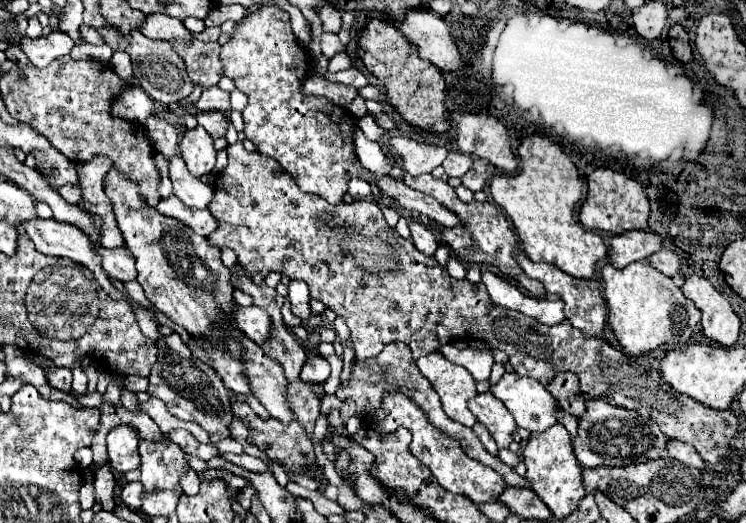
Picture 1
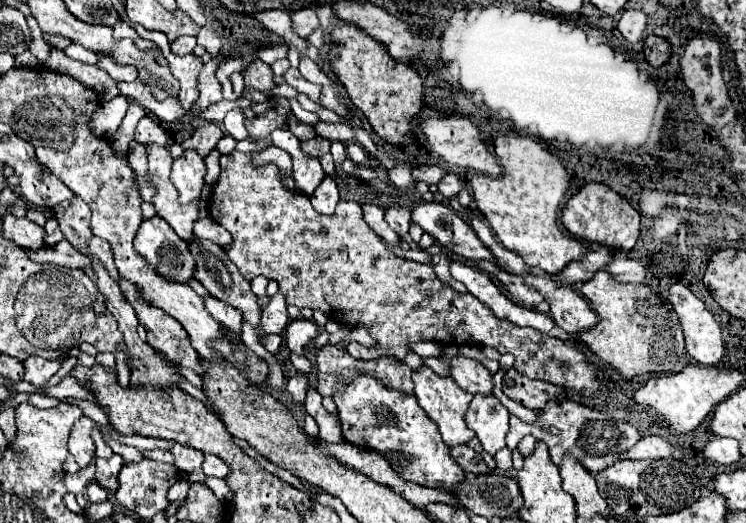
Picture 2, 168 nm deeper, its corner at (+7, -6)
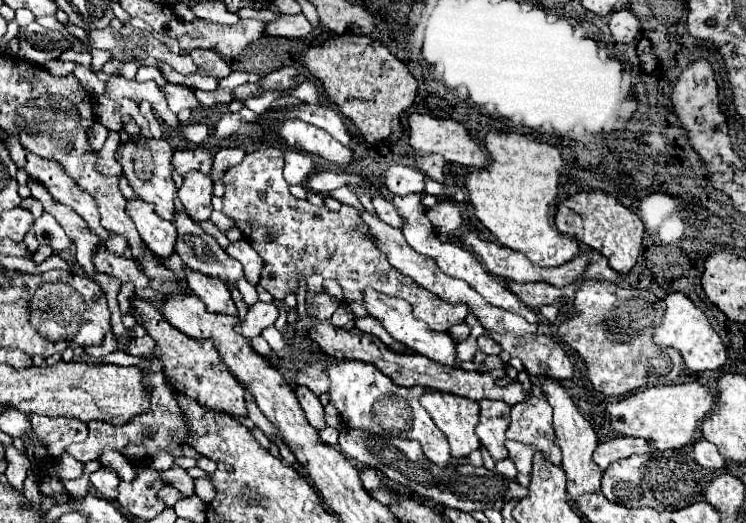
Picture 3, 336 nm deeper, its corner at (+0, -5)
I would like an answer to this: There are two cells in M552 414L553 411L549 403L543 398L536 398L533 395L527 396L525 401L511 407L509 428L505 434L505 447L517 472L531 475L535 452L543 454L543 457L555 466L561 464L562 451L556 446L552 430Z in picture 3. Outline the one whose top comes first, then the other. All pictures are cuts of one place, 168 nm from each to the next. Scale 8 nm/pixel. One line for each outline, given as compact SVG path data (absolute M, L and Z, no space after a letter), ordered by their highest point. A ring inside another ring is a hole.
M527 396L525 401L511 407L506 439L515 439L526 447L543 454L551 464L559 466L562 451L556 446L552 430L553 411L543 398Z
M506 439L505 447L508 450L508 457L515 464L517 472L531 475L534 449L526 447L521 442L516 442L515 439Z

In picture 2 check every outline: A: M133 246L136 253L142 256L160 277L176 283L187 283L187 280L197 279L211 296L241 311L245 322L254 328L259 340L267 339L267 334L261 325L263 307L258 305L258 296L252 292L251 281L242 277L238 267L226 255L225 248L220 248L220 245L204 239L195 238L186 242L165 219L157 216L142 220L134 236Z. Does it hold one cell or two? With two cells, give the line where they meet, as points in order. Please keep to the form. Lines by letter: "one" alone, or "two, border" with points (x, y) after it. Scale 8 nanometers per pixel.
A: two, border (188, 242), (188, 248), (195, 261), (195, 268), (192, 272), (193, 277)

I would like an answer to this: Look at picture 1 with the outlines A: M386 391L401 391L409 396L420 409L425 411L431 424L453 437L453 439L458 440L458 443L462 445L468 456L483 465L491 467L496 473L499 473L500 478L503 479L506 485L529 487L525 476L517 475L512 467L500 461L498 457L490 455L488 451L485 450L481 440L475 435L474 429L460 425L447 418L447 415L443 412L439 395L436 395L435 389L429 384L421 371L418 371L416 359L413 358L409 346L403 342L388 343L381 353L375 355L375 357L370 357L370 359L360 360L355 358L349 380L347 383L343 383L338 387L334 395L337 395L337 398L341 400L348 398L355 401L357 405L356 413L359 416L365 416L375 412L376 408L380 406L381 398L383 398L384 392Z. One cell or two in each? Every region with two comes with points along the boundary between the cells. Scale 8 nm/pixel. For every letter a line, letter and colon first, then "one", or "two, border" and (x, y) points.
A: one

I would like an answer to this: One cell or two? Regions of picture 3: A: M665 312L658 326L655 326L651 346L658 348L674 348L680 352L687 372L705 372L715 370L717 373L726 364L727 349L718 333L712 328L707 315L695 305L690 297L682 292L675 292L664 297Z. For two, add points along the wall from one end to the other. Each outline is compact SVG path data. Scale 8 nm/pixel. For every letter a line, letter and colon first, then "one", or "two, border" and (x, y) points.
A: one

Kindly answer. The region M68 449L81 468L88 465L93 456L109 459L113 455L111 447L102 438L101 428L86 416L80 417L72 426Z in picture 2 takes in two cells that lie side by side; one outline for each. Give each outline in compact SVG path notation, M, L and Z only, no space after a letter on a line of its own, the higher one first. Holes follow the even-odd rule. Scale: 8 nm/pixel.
M86 416L80 417L70 431L68 440L69 454L74 456L79 467L88 465L93 456L95 456L94 440L92 439L92 430L101 428L95 421Z
M94 428L91 436L94 440L95 457L97 459L109 459L110 456L113 455L113 452L111 447L107 445L106 441L104 441L104 438L102 438L101 430Z

